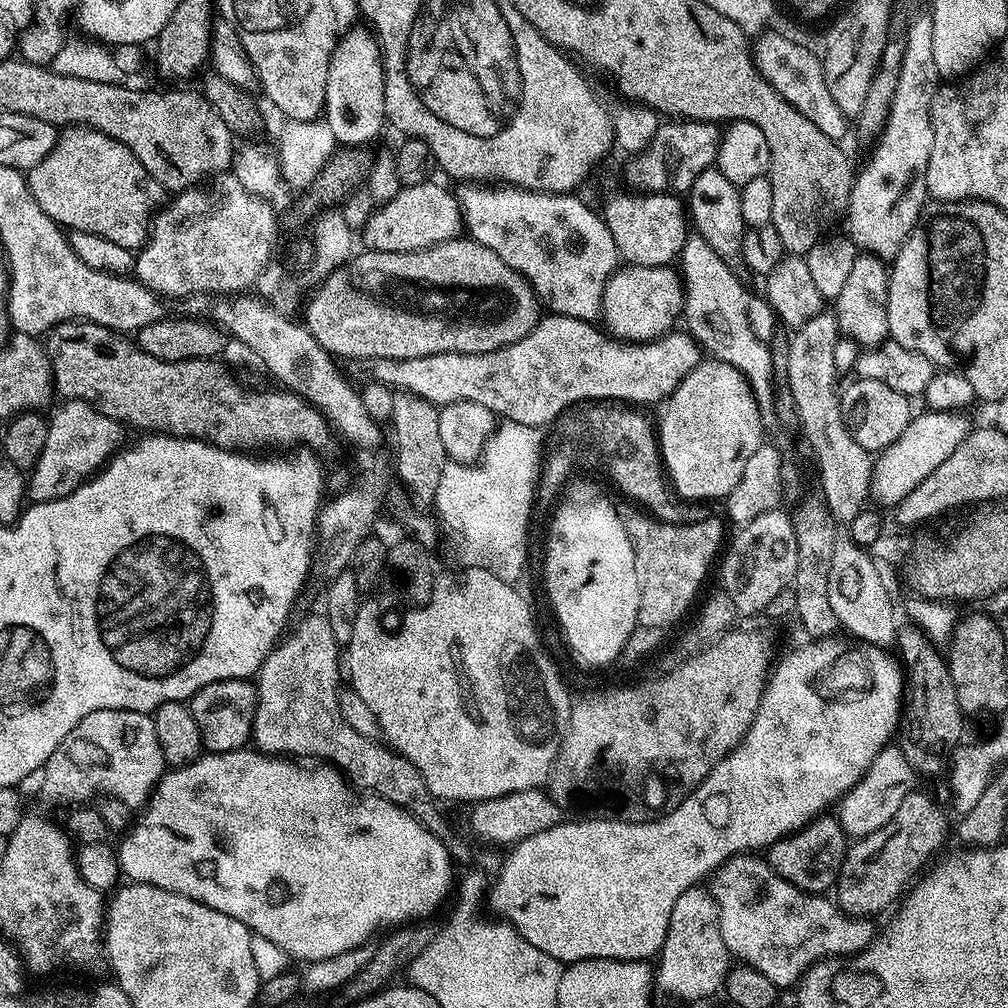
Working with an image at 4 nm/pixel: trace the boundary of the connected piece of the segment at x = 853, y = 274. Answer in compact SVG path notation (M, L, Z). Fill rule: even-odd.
M861 251L855 258L850 274L846 277L834 299L839 335L861 346L875 346L889 339L888 334L888 273L885 261L871 252Z

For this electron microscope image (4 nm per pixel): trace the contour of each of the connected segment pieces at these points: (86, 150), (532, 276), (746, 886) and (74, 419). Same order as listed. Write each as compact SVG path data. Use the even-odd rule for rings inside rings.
M83 126L65 127L57 135L56 145L50 154L46 154L38 166L27 169L26 179L30 194L34 194L34 202L38 202L48 219L61 228L98 234L102 238L110 238L110 242L118 242L118 246L133 250L144 247L152 217L162 204L160 184L146 171L142 162L134 158L126 145L98 130Z
M464 182L459 185L460 189L455 189L454 195L460 204L460 218L462 228L471 239L476 240L482 247L494 250L494 254L498 254L498 258L502 258L502 262L508 268L513 268L516 273L523 279L527 280L528 285L532 287L532 295L549 313L557 316L569 316L578 320L595 321L600 316L600 307L602 306L602 294L606 282L611 278L612 273L618 267L618 253L614 246L614 238L610 238L610 230L606 226L603 215L599 211L596 212L588 204L583 204L576 197L576 194L565 194L562 192L531 192L529 188L514 188L511 186L493 186L488 182Z
M759 855L730 856L725 864L716 869L710 880L710 891L718 906L722 942L726 942L729 953L735 959L737 956L741 965L766 974L777 989L791 989L799 985L804 973L821 960L851 958L871 945L874 939L871 919L844 915L827 895L803 892L798 886L782 879L767 859L760 857L759 860L756 856Z
M64 400L61 405L48 420L46 446L42 446L42 454L32 465L26 480L26 496L32 502L68 496L85 480L99 472L122 444L120 439L123 438L125 429L121 421L111 420L81 400Z

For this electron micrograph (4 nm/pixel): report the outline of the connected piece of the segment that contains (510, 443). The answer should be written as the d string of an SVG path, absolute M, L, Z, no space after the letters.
M504 422L484 441L484 447L478 457L478 462L471 464L445 463L442 474L438 478L438 486L436 487L436 499L434 501L436 512L434 511L434 516L442 529L443 535L444 532L448 535L448 548L456 555L457 565L465 568L485 568L493 572L498 578L509 582L516 582L516 579L523 574L524 563L528 560L528 519L532 516L532 508L534 509L534 501L536 499L536 482L539 480L542 471L542 436L540 440L540 435L541 433L537 429L530 426Z

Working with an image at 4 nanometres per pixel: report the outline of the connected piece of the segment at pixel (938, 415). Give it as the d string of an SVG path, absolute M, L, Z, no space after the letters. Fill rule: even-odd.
M924 410L921 416L920 413L913 415L906 430L902 430L898 442L886 446L875 457L870 491L874 500L876 496L878 503L895 506L902 502L902 498L906 498L906 494L910 494L910 490L914 490L914 486L918 486L918 482L922 482L922 478L926 478L926 474L938 470L938 466L942 466L942 462L946 462L946 458L950 458L950 454L958 450L958 442L962 442L962 438L966 438L974 427L973 421L968 421L964 415L965 413L960 410Z

